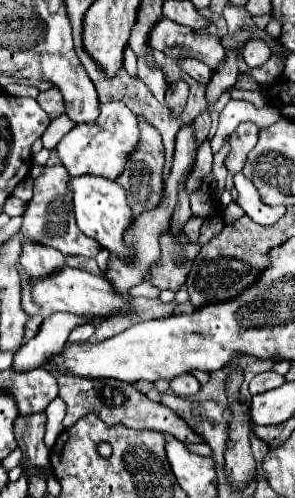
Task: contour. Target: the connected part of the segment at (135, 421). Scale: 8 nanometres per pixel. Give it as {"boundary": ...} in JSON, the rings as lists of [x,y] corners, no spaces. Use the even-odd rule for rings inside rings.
{"boundary":[[[60,375],[58,377],[58,387],[60,387],[60,399],[66,403],[68,411],[64,417],[64,427],[72,427],[80,417],[94,413],[98,415],[106,425],[116,425],[122,421],[122,425],[130,427],[130,429],[152,429],[152,431],[160,431],[164,435],[172,435],[178,441],[186,441],[186,443],[202,443],[202,437],[198,433],[194,433],[194,429],[190,429],[186,425],[186,421],[182,421],[180,415],[176,415],[172,409],[164,407],[162,403],[154,403],[150,401],[144,393],[140,393],[134,385],[130,383],[122,383],[116,379],[78,379],[72,375]]]}

